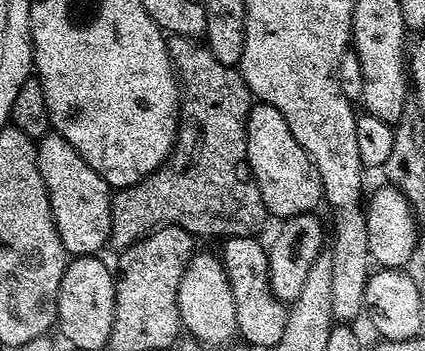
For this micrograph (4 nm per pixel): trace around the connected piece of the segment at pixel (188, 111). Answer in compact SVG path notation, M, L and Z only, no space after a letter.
M173 34L167 38L167 51L181 87L179 99L179 130L175 134L175 147L163 163L147 178L137 184L114 191L111 199L110 249L122 252L134 242L159 227L180 226L192 236L203 238L250 238L258 235L263 221L269 218L261 192L257 188L251 165L247 163L247 127L245 120L253 105L253 95L243 75L229 64L221 64L202 41L186 34Z

